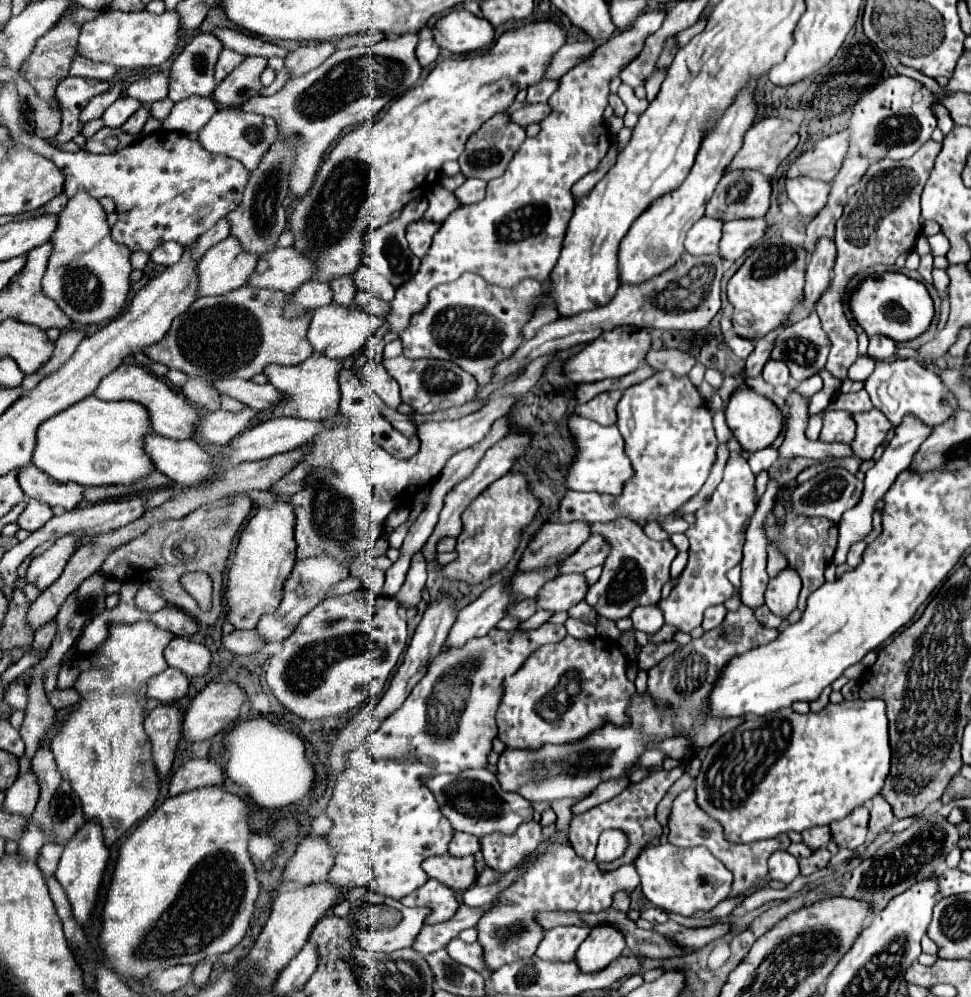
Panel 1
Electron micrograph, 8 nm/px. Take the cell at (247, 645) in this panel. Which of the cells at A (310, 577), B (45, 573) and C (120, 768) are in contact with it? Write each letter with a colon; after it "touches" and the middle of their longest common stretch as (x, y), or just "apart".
A: touches (260, 635)
B: apart
C: apart

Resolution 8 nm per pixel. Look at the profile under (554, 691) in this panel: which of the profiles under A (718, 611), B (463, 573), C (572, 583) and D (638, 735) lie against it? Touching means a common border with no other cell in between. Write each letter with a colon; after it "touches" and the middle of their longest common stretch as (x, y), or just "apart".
A: apart
B: apart
C: apart
D: touches (584, 737)

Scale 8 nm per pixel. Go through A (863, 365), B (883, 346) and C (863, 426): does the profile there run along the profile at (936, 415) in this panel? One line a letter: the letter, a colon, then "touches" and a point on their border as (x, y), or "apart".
A: touches (873, 370)
B: touches (884, 358)
C: touches (884, 416)

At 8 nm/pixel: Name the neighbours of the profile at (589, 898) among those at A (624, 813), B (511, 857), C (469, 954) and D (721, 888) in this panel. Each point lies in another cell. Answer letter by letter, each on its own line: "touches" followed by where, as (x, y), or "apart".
A: touches (614, 869)
B: touches (536, 849)
C: touches (482, 954)
D: touches (637, 873)

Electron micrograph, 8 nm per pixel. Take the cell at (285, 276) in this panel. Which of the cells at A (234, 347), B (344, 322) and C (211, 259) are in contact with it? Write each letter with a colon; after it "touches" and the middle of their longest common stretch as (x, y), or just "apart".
A: touches (269, 288)
B: apart
C: touches (252, 272)

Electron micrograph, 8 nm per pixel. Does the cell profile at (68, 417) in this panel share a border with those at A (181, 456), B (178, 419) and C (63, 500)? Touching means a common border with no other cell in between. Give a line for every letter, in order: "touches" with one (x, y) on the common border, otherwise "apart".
A: touches (145, 452)
B: touches (128, 400)
C: touches (57, 480)

